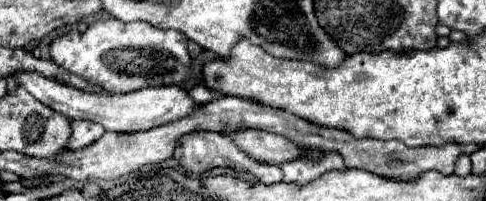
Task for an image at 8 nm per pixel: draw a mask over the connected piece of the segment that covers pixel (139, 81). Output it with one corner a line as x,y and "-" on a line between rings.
98,19
84,33
70,31
50,43
50,59
70,75
100,85
104,93
128,93
146,87
182,85
192,75
188,39
174,29
158,29
150,23
122,23

